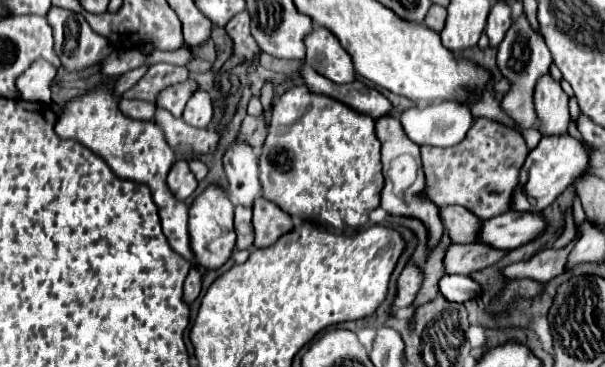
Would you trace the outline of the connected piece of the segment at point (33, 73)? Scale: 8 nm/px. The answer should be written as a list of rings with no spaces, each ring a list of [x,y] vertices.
[[[36,59],[18,79],[16,89],[20,91],[20,97],[26,101],[40,101],[40,103],[52,103],[50,101],[50,81],[56,77],[56,67],[52,67],[44,59]]]

